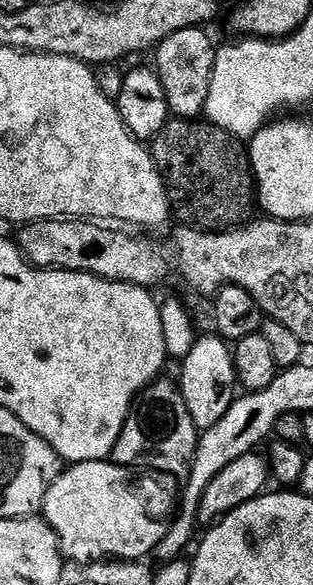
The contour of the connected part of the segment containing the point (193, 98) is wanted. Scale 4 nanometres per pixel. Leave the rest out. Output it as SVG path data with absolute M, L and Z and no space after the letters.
M202 27L176 31L176 35L161 41L153 54L153 64L164 87L166 102L171 114L179 121L197 121L206 112L216 52L216 44L206 33L209 32Z

